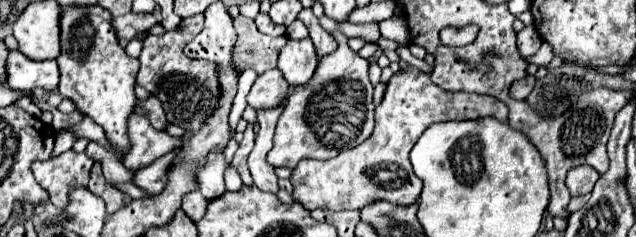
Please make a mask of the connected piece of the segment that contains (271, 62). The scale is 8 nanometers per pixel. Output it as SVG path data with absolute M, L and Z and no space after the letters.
M239 16L237 18L237 68L243 72L247 68L255 68L259 74L277 66L279 50L285 46L285 36L271 38L257 30L255 22Z

